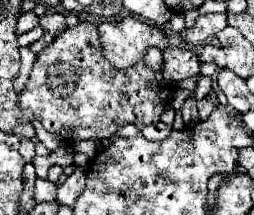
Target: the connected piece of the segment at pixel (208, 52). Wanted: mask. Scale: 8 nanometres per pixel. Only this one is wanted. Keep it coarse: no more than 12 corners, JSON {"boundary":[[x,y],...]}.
{"boundary":[[203,45],[201,63],[217,63],[225,67],[225,53],[221,47]]}

